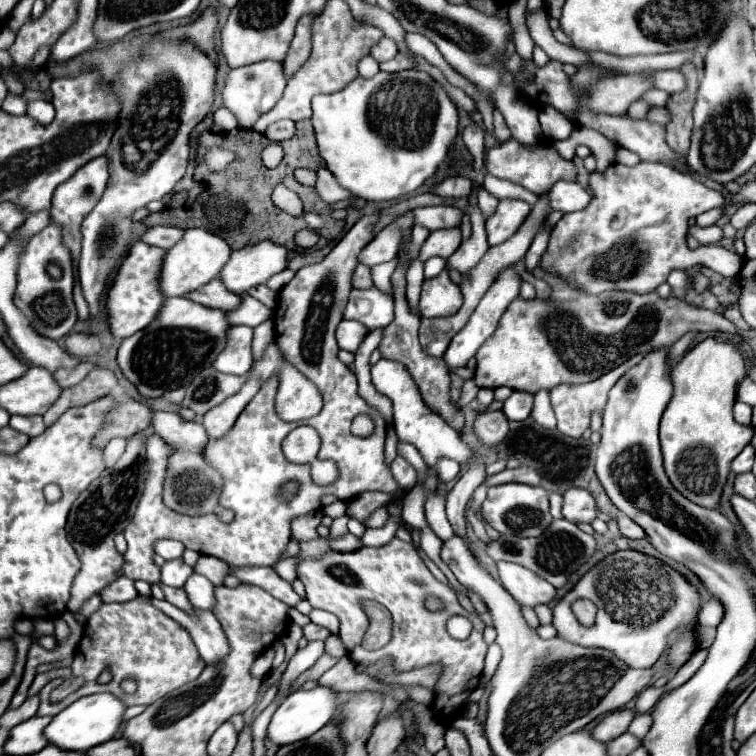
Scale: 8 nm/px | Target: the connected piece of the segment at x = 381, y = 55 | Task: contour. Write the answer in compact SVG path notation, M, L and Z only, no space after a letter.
M383 36L383 38L371 48L371 56L373 56L377 62L391 60L391 58L395 58L395 54L397 54L397 44L395 44L395 40L391 40L391 38L387 38L387 36Z

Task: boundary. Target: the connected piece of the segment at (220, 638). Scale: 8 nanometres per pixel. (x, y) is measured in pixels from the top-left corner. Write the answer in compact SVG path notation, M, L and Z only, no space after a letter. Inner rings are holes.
M151 598L151 602L155 608L159 608L161 612L165 612L167 616L171 616L173 620L177 620L181 626L185 626L189 630L201 658L207 664L217 664L221 658L225 658L225 654L229 654L229 642L227 642L225 632L223 632L219 620L215 618L215 614L197 610L197 616L189 616L187 612L175 608L173 604L169 604L165 600Z

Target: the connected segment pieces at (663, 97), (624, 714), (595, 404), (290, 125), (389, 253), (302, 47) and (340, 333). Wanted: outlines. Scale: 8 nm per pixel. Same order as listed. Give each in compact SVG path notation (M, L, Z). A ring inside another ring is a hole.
M651 89L642 96L647 103L661 108L667 104L668 98L669 94L660 89Z
M629 708L615 710L615 712L603 716L603 720L593 728L591 734L599 742L609 742L609 740L621 736L623 732L627 732L633 716L635 716L635 710L629 710Z
M637 354L633 358L629 358L625 364L621 364L619 368L603 374L601 378L593 380L593 382L587 382L587 384L577 384L577 386L571 386L571 384L561 384L557 388L551 390L551 404L553 404L553 410L557 414L557 428L561 434L565 436L571 436L571 438L581 438L583 432L589 428L589 422L591 422L591 414L593 412L601 412L605 408L605 402L607 402L607 392L613 388L613 384L625 374L625 370L637 362L641 362L643 359L642 354Z
M279 120L275 124L271 124L265 134L271 138L271 140L287 140L295 134L295 122L291 120Z
M407 212L393 220L389 226L385 226L371 244L359 254L359 262L365 266L375 266L381 262L389 262L397 258L397 250L403 238L403 232L413 228L413 212Z
M305 14L299 22L297 22L297 28L295 28L295 38L291 42L291 48L283 60L285 64L285 74L291 78L297 68L309 58L309 52L311 52L311 24L313 24L313 18L317 14Z
M341 320L339 328L337 328L337 342L341 350L347 350L351 354L357 352L359 344L365 340L369 330L365 330L365 326L361 326L359 322L353 320Z

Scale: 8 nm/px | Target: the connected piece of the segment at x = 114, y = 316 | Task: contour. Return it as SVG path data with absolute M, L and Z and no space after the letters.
M135 242L131 246L127 258L123 260L123 264L109 288L109 298L107 298L109 326L111 326L111 334L115 338L133 336L135 332L149 326L155 320L155 316L159 314L159 310L165 302L165 296L161 294L161 288L159 288L161 258L165 258L163 248L155 248L145 242Z

